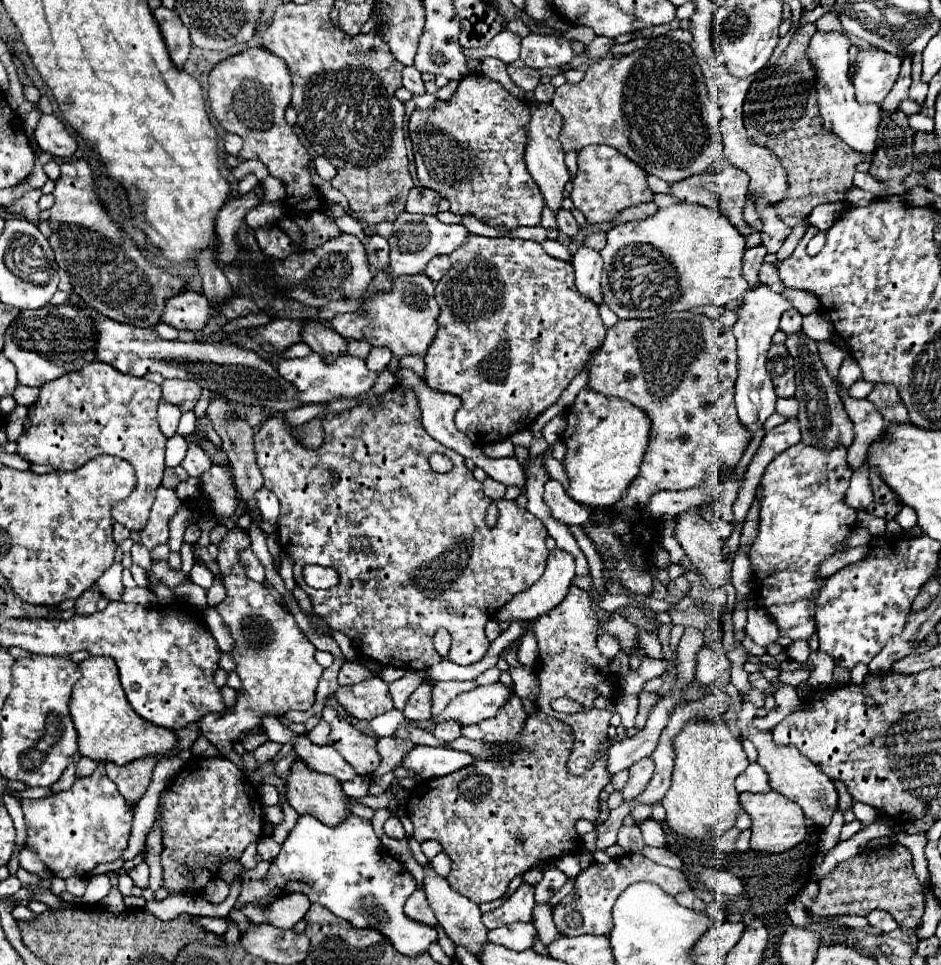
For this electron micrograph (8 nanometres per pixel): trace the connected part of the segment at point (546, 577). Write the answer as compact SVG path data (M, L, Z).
M554 549L550 553L550 557L548 557L548 565L546 565L546 571L540 577L540 581L536 581L532 587L528 587L528 591L516 595L516 599L512 599L508 605L504 605L494 615L494 619L498 623L502 623L502 621L506 621L506 623L512 623L512 621L536 621L538 617L542 617L544 613L552 611L556 605L562 603L562 599L568 593L572 577L574 577L574 559L572 559L572 555L568 555L568 553L560 551L560 549Z

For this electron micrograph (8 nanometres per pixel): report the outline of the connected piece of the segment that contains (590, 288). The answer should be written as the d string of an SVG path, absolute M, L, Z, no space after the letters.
M580 247L578 253L572 259L574 271L576 271L576 289L596 305L602 303L602 291L600 291L600 273L602 263L600 255L594 249Z

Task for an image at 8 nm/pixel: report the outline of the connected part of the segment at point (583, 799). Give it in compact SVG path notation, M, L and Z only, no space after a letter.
M542 711L526 719L524 739L518 739L516 743L522 749L502 761L478 759L472 767L464 767L446 777L426 779L410 791L408 817L414 823L414 839L418 843L434 839L442 845L444 853L452 861L452 871L448 873L446 881L454 891L472 899L478 905L484 901L500 899L516 875L534 869L538 863L552 863L568 853L576 853L580 849L576 821L598 821L598 795L610 781L608 771L604 771L608 741L602 743L602 757L590 771L586 771L586 775L570 775L566 769L566 761L572 751L574 735L566 723L552 719Z

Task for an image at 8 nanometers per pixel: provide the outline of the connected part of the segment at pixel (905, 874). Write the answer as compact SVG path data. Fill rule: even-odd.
M890 845L878 851L862 851L856 857L838 863L832 873L818 881L818 895L808 907L812 915L868 915L870 909L882 909L890 913L900 929L908 935L916 933L918 921L924 913L924 887L918 881L912 865L912 855L904 845Z

